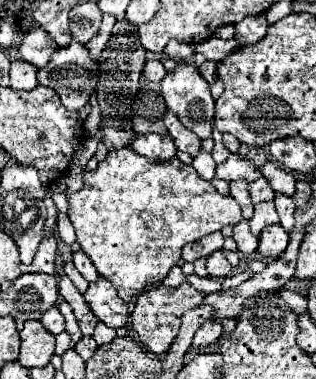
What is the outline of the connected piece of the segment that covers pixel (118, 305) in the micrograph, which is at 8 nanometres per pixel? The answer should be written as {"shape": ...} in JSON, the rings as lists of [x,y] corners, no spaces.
{"shape":[[[100,276],[96,282],[92,282],[88,286],[88,290],[84,292],[84,300],[90,306],[90,310],[94,312],[94,316],[100,322],[104,322],[106,326],[120,328],[126,324],[128,306],[126,306],[126,302],[122,302],[118,298],[110,280]]]}

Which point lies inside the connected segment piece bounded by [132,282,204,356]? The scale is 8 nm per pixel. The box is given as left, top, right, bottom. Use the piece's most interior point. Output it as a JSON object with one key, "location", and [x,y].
{"location":[156,318]}

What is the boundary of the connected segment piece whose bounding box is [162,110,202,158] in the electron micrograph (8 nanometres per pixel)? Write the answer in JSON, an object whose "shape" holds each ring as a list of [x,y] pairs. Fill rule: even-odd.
{"shape":[[[166,110],[162,118],[164,118],[164,124],[166,124],[166,128],[168,128],[168,134],[172,136],[176,148],[178,148],[180,152],[186,152],[186,154],[190,154],[190,156],[194,158],[194,156],[198,154],[198,150],[200,150],[200,142],[202,142],[202,140],[200,140],[194,132],[190,132],[188,128],[184,128],[182,122],[178,120],[178,116],[176,116],[174,112]]]}

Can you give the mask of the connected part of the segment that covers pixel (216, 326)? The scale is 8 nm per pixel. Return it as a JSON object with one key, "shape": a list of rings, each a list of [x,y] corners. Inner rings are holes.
{"shape":[[[208,320],[206,324],[202,324],[202,328],[196,332],[192,348],[200,348],[200,346],[208,346],[208,344],[216,344],[218,336],[222,336],[222,324],[216,320]]]}

